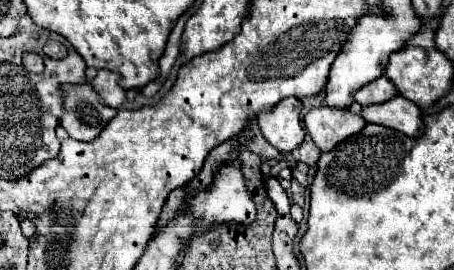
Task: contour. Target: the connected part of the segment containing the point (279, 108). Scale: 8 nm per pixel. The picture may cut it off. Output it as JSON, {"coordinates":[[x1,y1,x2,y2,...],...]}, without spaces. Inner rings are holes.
{"coordinates":[[285,98,269,112,257,116,265,140,283,154,293,152,303,142,305,130,301,126,301,108,303,102,299,98]]}

